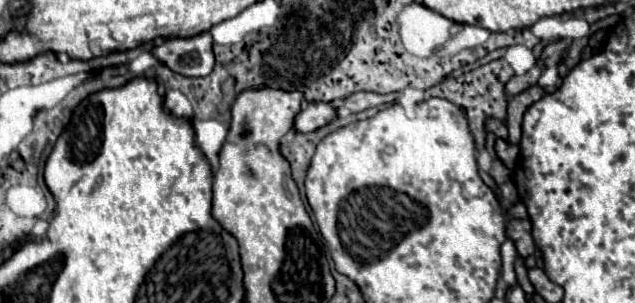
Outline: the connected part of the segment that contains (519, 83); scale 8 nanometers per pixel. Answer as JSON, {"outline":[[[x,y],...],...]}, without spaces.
{"outline":[[[535,65],[531,71],[527,71],[525,75],[515,75],[509,83],[507,83],[507,87],[505,87],[505,91],[507,91],[507,97],[511,99],[511,97],[515,97],[517,93],[521,93],[521,91],[525,91],[525,89],[529,89],[529,87],[533,87],[535,83],[537,83],[537,79],[539,79],[539,75],[541,75],[541,67],[539,65]]]}

